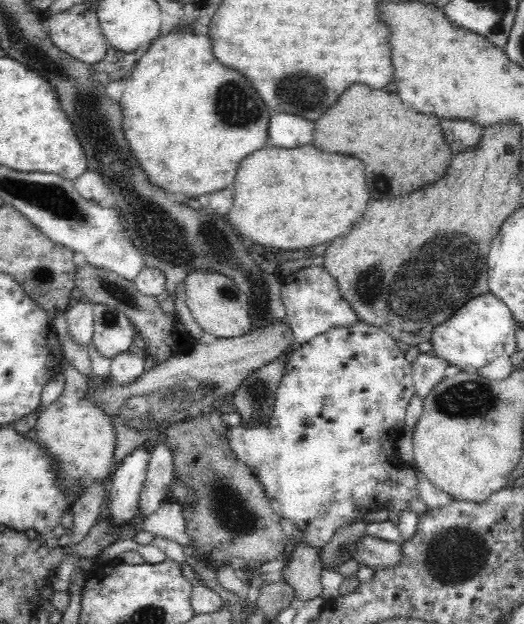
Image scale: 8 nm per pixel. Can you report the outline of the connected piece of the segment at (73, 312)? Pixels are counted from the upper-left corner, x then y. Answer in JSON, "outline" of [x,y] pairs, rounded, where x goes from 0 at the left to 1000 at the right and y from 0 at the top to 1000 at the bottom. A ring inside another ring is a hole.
{"outline":[[[151,479],[124,498],[130,518],[130,527],[137,543],[149,553],[168,553],[176,548],[179,527],[179,487],[166,479]]]}

